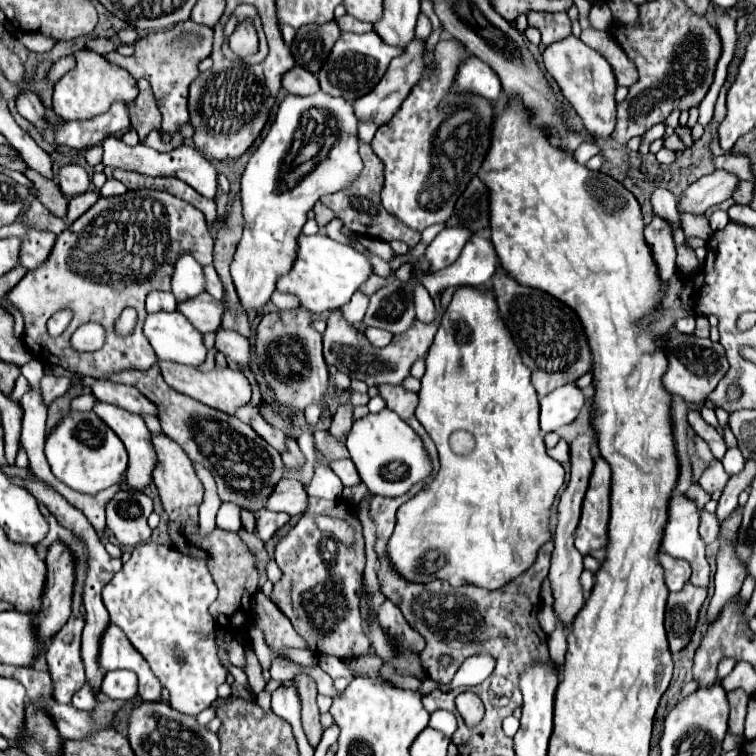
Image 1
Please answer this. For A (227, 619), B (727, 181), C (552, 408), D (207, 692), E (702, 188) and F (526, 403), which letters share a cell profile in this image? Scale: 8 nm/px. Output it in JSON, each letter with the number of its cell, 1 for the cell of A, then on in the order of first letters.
{"A":1,"B":2,"C":3,"D":4,"E":2,"F":5}

